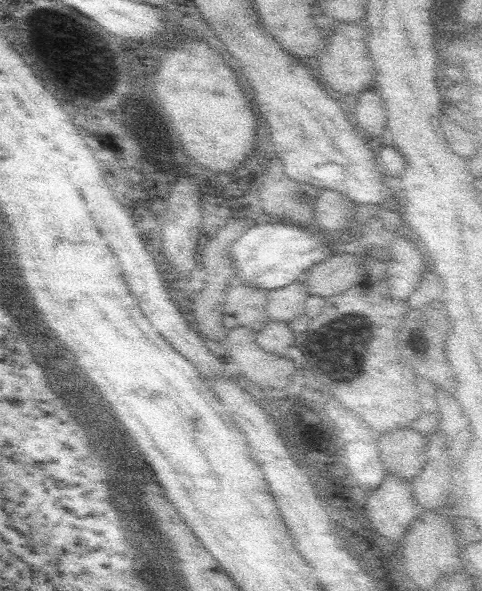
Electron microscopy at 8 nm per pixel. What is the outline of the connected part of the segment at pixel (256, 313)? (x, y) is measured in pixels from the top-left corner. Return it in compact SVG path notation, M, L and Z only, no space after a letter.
M249 285L229 287L225 301L225 327L235 329L237 325L247 325L253 331L263 329L269 323L267 317L267 291Z

